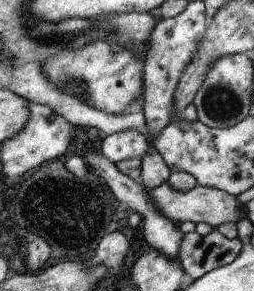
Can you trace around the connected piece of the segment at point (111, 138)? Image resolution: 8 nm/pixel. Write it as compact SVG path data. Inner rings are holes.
M137 130L120 131L106 135L100 141L101 153L110 161L116 164L121 160L130 160L142 157L150 150L149 141Z

